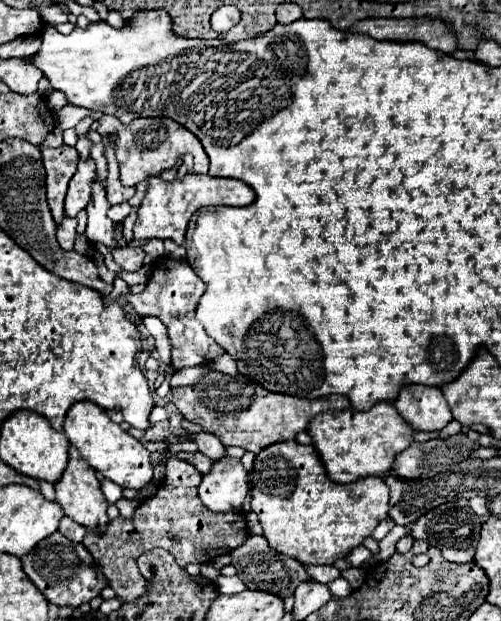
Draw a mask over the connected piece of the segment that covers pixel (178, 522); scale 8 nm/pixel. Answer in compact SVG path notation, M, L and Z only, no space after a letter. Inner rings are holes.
M177 457L167 461L167 475L157 487L157 495L145 499L133 513L131 519L117 517L109 521L105 533L87 531L83 545L89 549L97 565L103 569L109 585L117 593L121 603L133 603L141 599L149 583L137 569L137 557L149 549L161 547L167 549L177 565L185 567L189 563L211 563L215 557L233 551L247 537L247 525L243 513L209 513L197 495L197 487L201 483L201 473L193 469L187 461ZM171 535L175 539L171 539Z

